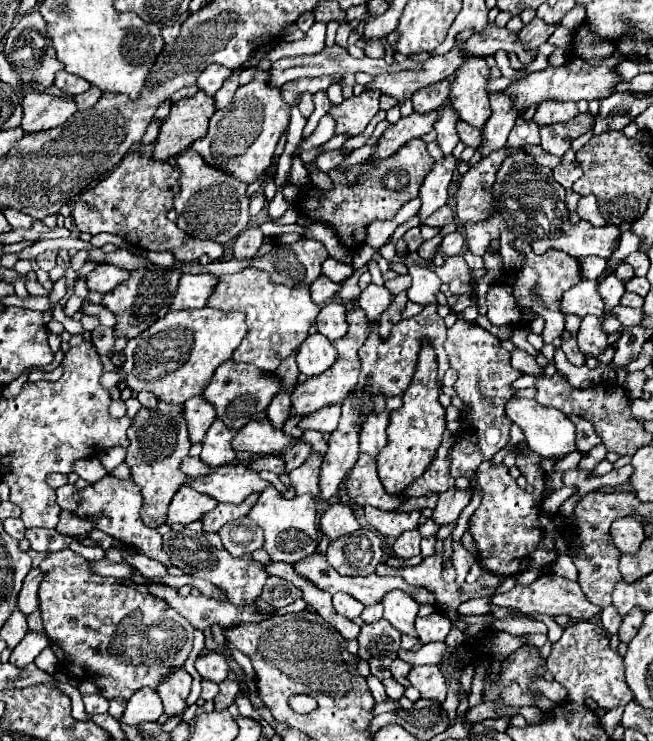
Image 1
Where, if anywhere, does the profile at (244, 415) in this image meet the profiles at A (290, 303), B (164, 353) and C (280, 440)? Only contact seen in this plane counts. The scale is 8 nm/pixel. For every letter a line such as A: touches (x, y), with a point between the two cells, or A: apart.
A: touches (253, 365)
B: touches (212, 375)
C: touches (245, 424)

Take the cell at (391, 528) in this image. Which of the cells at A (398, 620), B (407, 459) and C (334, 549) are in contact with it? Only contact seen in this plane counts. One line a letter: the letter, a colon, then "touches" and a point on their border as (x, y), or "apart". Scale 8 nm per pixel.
A: apart
B: apart
C: touches (374, 530)

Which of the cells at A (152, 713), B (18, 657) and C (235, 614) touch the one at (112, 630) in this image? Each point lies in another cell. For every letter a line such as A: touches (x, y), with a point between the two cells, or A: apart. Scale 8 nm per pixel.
A: touches (140, 689)
B: touches (48, 637)
C: touches (174, 609)

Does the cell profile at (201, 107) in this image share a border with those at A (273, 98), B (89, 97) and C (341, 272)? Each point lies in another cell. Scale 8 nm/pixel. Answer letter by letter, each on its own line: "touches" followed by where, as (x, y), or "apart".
A: touches (206, 129)
B: apart
C: apart

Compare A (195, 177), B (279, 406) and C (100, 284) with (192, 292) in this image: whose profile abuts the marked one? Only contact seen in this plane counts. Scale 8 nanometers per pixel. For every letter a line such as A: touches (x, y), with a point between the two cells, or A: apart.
A: apart
B: apart
C: apart

